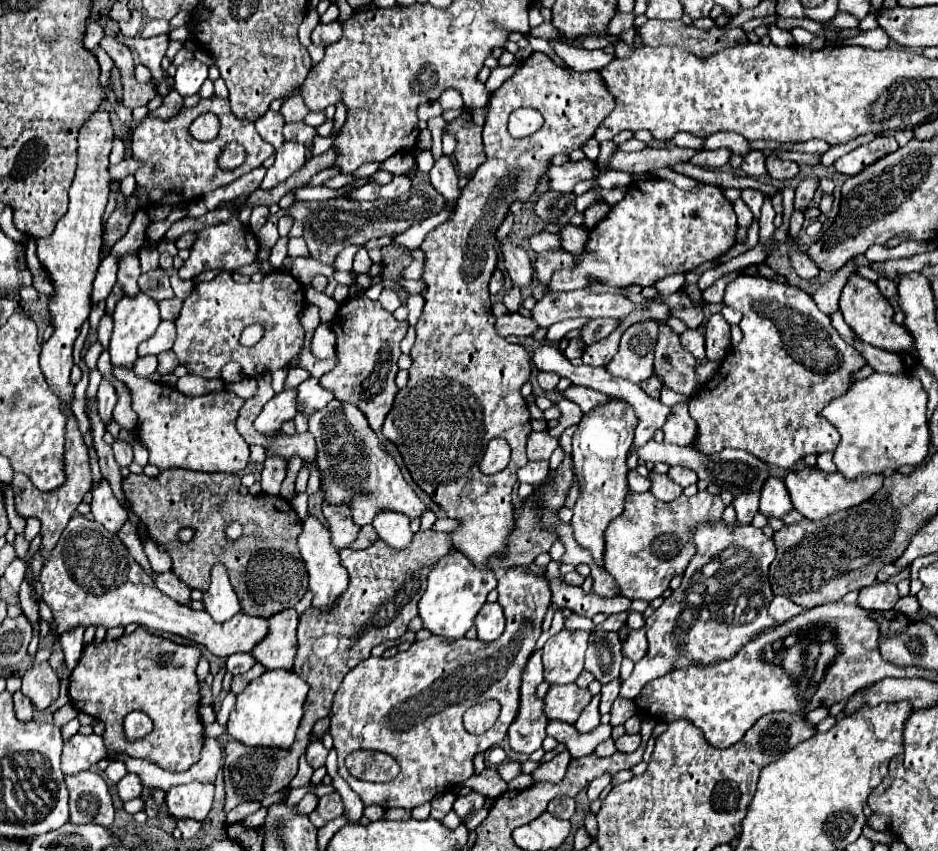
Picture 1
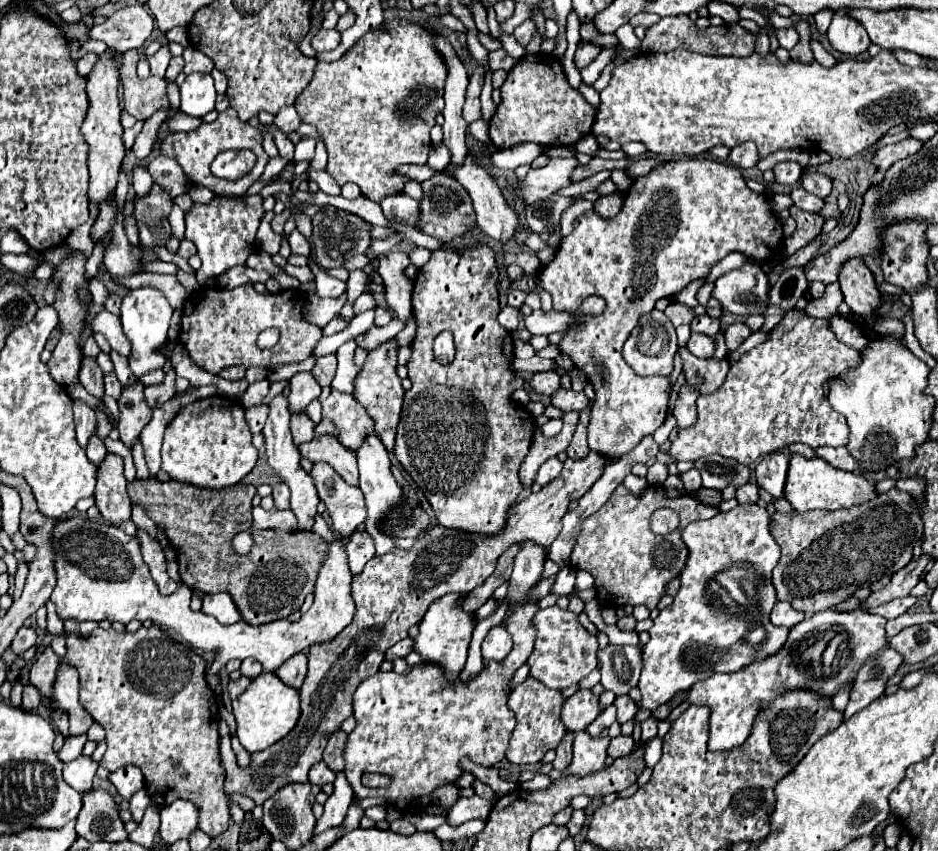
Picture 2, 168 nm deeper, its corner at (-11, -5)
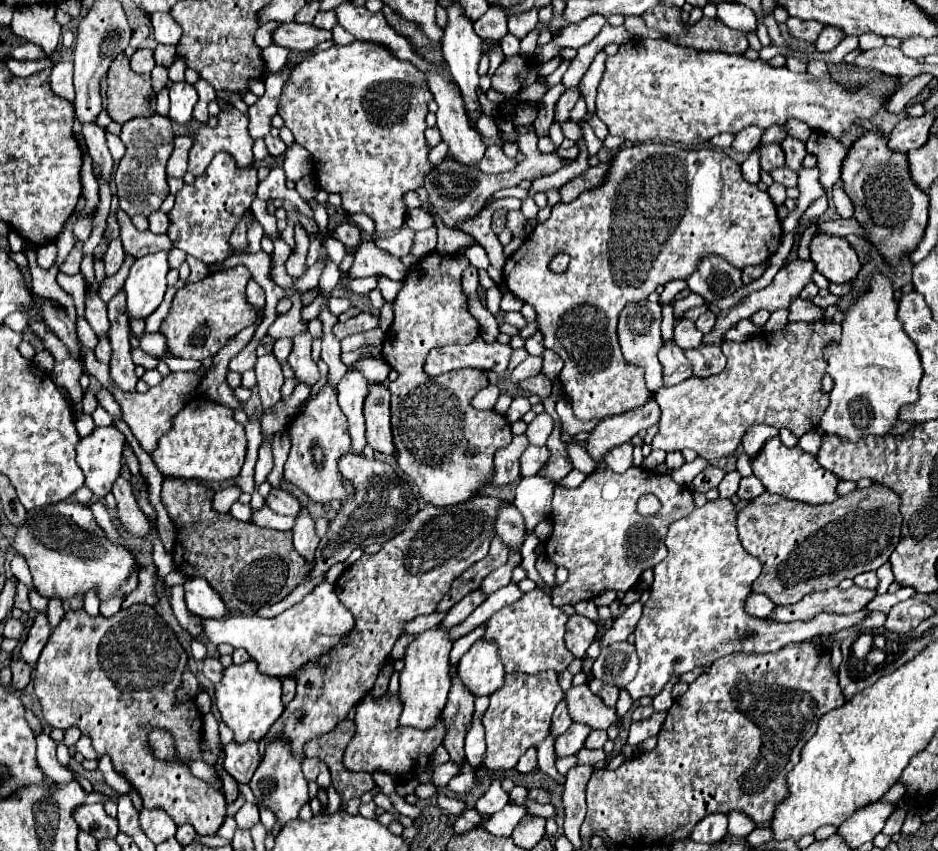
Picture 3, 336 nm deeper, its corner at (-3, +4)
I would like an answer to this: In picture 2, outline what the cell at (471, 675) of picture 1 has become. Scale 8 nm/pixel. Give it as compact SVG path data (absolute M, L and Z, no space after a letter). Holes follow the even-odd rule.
M521 541L519 543L519 553L515 555L515 567L509 579L509 599L511 599L511 613L507 615L509 621L509 633L515 641L513 651L501 661L501 663L485 663L481 675L469 681L469 685L457 681L453 687L445 683L445 677L439 667L431 665L417 665L411 669L407 677L397 675L395 671L389 673L375 673L365 683L361 683L353 695L353 715L357 719L355 731L349 735L347 747L345 747L345 775L347 781L355 793L357 799L365 797L383 797L389 805L399 807L401 811L413 809L413 807L427 807L431 805L431 793L447 783L455 783L457 777L463 775L459 769L459 759L461 757L471 757L471 761L493 767L495 763L503 761L507 745L509 745L509 735L515 727L515 715L507 707L507 683L511 681L513 673L527 661L527 657L533 651L535 643L535 627L531 623L533 615L537 613L537 603L535 601L523 601L523 597L529 595L533 585L539 583L541 571L545 563L545 549L533 541ZM359 773L385 773L391 783L379 789L369 789L359 781Z

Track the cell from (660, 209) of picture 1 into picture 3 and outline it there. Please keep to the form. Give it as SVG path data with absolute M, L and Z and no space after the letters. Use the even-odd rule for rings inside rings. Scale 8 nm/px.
M645 142L645 144L633 144L633 146L625 146L621 148L615 156L613 156L613 162L611 162L611 172L609 172L609 178L603 186L595 188L595 190L589 190L589 192L583 192L577 200L569 202L569 204L557 204L553 206L553 212L551 212L551 218L547 222L539 222L535 226L535 230L529 234L529 238L523 242L523 246L507 260L507 266L505 266L505 284L507 288L523 302L531 304L535 310L537 310L537 322L539 322L539 328L541 328L541 334L545 338L545 348L557 352L563 360L565 360L565 366L559 374L559 380L563 384L563 390L573 406L573 412L579 420L583 422L589 422L589 420L605 420L607 416L619 416L619 414L625 414L625 412L631 412L631 410L637 410L639 406L643 406L647 400L651 400L651 390L647 388L645 384L645 378L643 378L643 370L639 366L629 366L621 354L621 348L617 344L617 320L619 320L619 314L621 310L629 304L629 302L637 302L637 300L645 300L651 292L655 292L655 288L659 284L667 284L671 280L677 280L677 278L689 278L701 258L713 254L713 256L721 256L725 258L729 264L733 264L735 268L745 268L749 264L757 264L757 262L765 262L779 246L781 242L781 222L777 218L777 208L771 200L771 196L763 190L757 188L757 184L749 184L743 180L741 176L741 168L735 160L731 160L729 156L725 156L723 152L715 152L715 150L685 150L685 148L679 148L679 146L671 146L671 144L663 144L663 142ZM557 254L569 254L571 256L571 262L567 266L565 272L553 272L549 268L551 260L557 256Z

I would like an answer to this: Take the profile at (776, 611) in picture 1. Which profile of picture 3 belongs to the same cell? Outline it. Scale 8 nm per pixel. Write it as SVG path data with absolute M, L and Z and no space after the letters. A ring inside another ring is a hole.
M751 594L745 602L745 610L751 614L751 616L759 616L759 618L767 618L773 614L775 610L775 602L771 598L767 598L765 594Z

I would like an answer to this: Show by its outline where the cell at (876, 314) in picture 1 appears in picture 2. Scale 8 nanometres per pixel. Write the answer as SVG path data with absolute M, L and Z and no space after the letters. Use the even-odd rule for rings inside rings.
M849 259L849 263L841 265L839 287L853 313L865 319L877 319L875 309L881 305L881 295L863 259Z

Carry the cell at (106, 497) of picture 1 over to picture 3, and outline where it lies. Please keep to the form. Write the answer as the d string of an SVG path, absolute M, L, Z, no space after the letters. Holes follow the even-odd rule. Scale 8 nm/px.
M95 428L95 432L77 444L77 464L85 474L85 486L105 498L121 472L121 450L125 436L115 428Z

